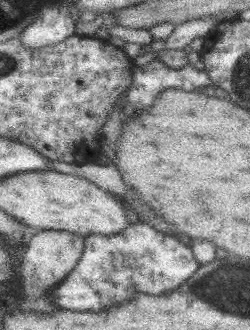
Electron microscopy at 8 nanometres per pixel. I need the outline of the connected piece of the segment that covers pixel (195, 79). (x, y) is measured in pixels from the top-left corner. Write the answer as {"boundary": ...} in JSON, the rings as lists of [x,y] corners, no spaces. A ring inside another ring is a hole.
{"boundary":[[[159,58],[137,67],[134,78],[134,85],[128,90],[125,100],[139,110],[149,108],[155,98],[167,88],[183,88],[187,92],[193,92],[201,86],[214,86],[205,70],[197,70],[190,65],[173,69]]]}

